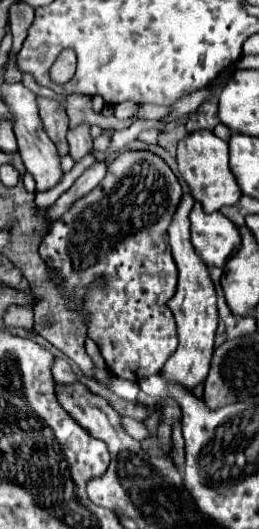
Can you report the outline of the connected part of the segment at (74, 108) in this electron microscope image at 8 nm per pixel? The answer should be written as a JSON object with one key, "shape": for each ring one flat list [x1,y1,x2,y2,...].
{"shape":[[70,95,68,97,68,105,66,105,66,113,70,117,70,129,76,129,78,125,98,125,102,129,114,128,122,130,132,125,136,118,127,120,118,120,113,115,110,117,102,117,100,113,94,113,90,107,90,99,84,95]]}

